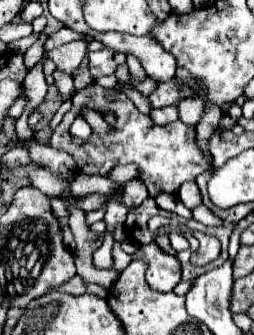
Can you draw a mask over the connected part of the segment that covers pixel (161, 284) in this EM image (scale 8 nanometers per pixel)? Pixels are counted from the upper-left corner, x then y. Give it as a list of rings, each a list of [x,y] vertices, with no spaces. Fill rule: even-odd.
[[[157,244],[137,250],[137,258],[147,262],[147,284],[157,292],[171,292],[181,282],[181,266],[175,256],[167,254]]]

